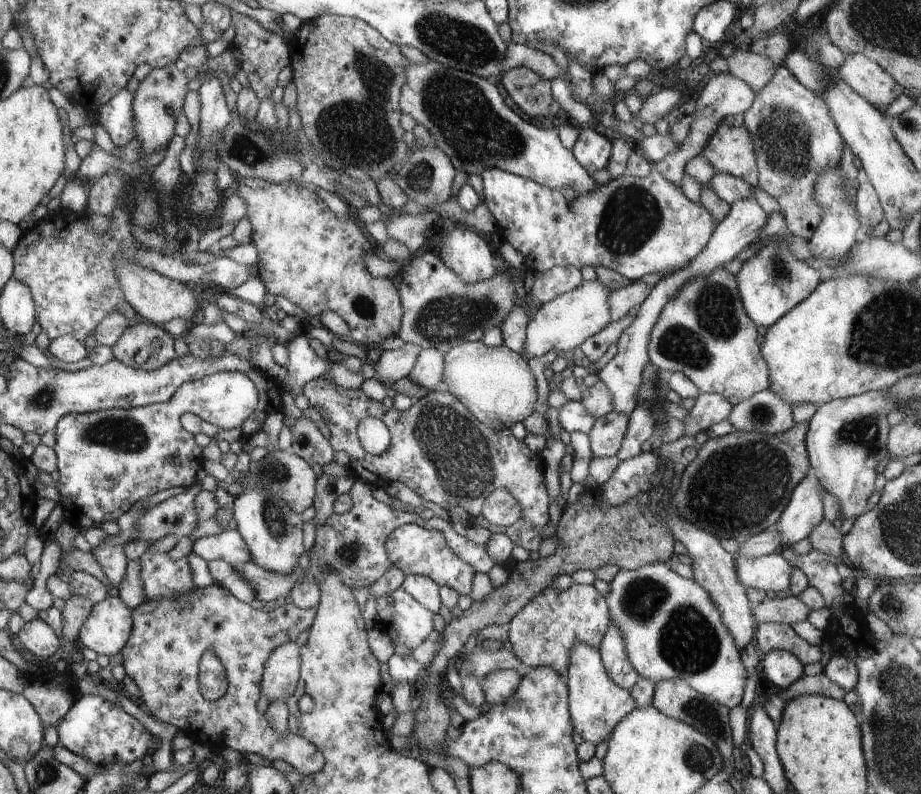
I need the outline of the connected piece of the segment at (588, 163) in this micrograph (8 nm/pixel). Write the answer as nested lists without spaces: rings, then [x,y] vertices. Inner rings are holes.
[[[592,128],[581,129],[576,145],[572,148],[572,155],[576,161],[586,170],[593,174],[606,166],[611,156],[612,140],[602,136],[600,132]]]

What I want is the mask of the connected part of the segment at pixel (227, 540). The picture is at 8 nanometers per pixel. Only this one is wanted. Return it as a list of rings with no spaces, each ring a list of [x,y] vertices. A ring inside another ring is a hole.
[[[227,529],[215,536],[202,536],[193,544],[193,553],[208,563],[218,560],[234,567],[235,564],[242,566],[254,560],[248,544],[238,530]]]

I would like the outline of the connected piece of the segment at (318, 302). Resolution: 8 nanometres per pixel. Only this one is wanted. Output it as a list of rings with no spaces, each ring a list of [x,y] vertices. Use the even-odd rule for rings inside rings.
[[[244,177],[237,180],[236,184],[236,194],[244,198],[246,216],[252,225],[251,243],[258,250],[258,262],[255,265],[270,299],[277,296],[288,299],[313,317],[314,322],[326,310],[336,312],[350,328],[349,340],[366,349],[382,348],[381,344],[386,338],[398,335],[398,330],[401,330],[400,316],[405,314],[398,300],[398,290],[388,277],[370,276],[370,272],[362,264],[362,256],[366,252],[372,252],[372,244],[360,230],[360,226],[350,220],[352,214],[337,217],[326,208],[320,196],[294,182],[272,183]]]

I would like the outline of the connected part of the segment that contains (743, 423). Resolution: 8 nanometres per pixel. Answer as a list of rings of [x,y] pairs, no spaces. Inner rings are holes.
[[[769,389],[738,402],[727,420],[736,430],[763,434],[780,434],[794,424],[792,406]]]

